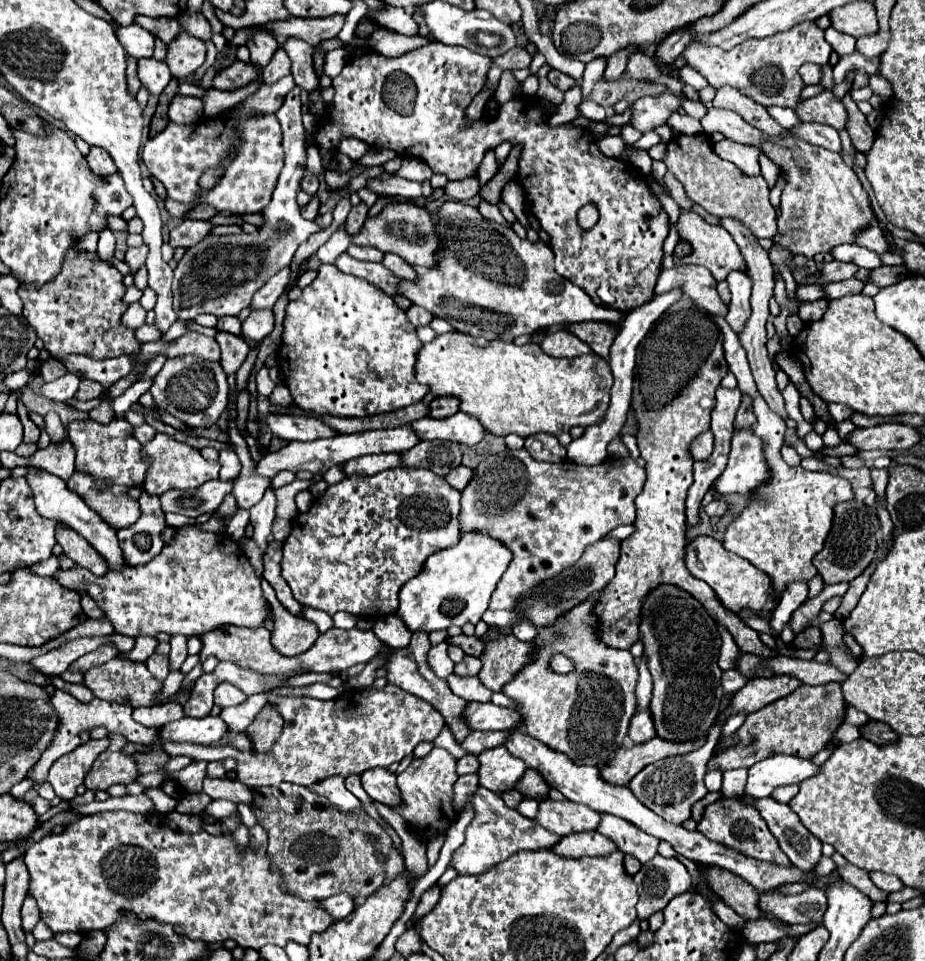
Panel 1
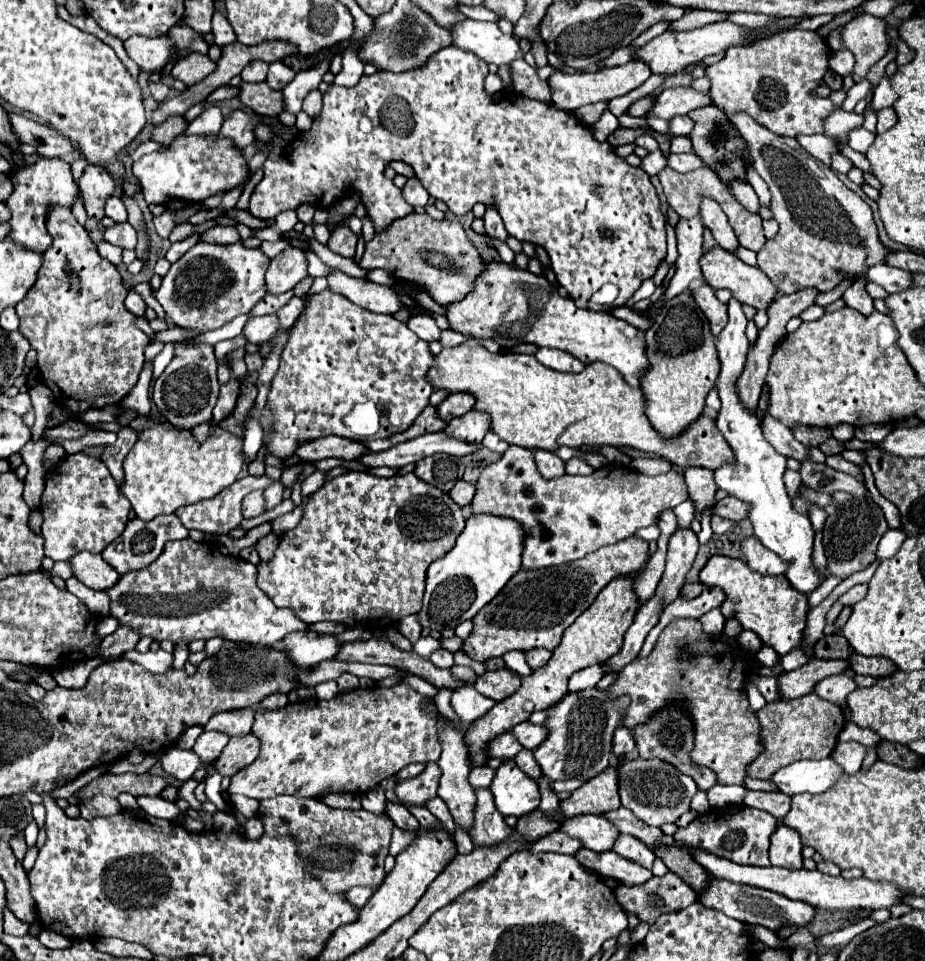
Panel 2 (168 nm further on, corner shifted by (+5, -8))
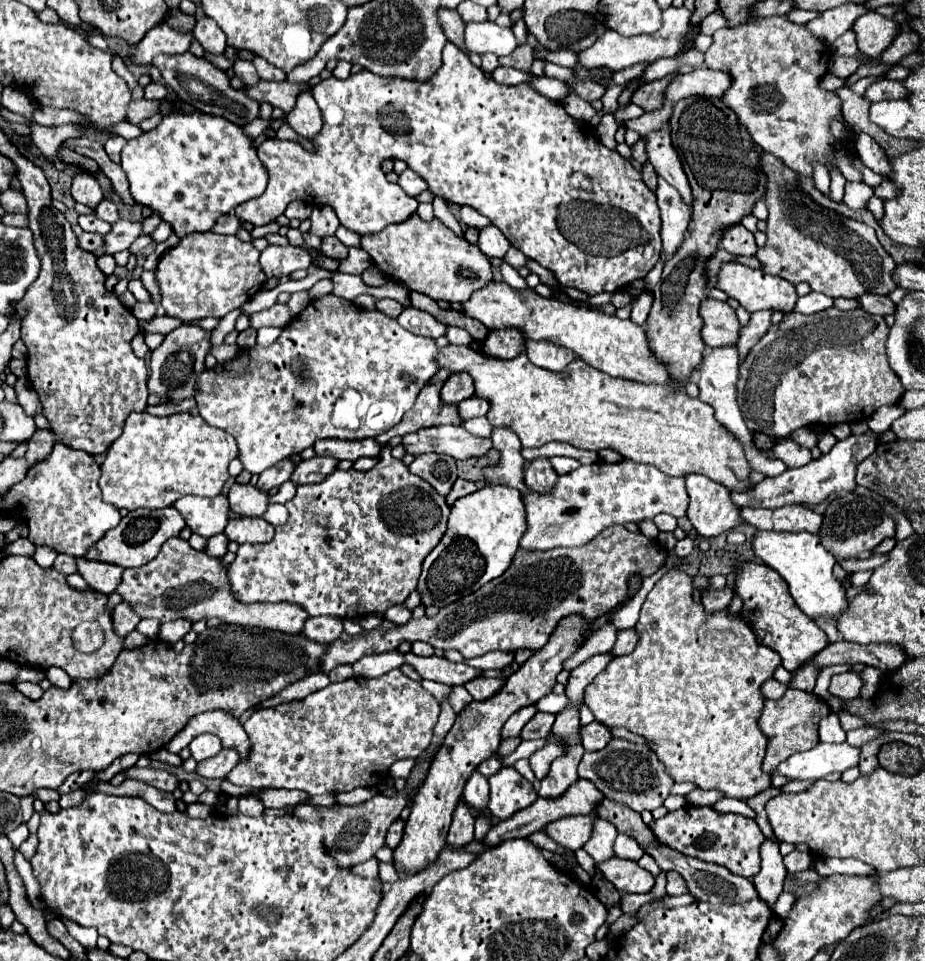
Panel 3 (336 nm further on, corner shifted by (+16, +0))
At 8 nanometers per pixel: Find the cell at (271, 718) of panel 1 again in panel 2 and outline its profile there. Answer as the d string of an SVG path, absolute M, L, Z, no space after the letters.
M245 735L243 739L231 739L217 759L217 771L223 777L233 777L243 767L251 765L259 753L259 739L255 735Z

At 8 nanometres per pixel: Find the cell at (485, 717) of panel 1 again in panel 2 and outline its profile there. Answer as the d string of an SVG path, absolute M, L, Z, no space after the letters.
M525 721L525 723L519 723L511 733L519 739L519 743L523 743L525 749L533 751L533 749L537 749L537 747L545 741L545 737L547 737L547 727L543 727L543 725L533 725L533 723L527 723L527 721Z

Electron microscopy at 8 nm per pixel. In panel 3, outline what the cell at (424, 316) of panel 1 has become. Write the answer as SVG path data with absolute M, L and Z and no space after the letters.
M406 307L398 319L396 319L404 329L408 329L414 335L424 335L424 337L432 337L438 339L440 335L446 333L446 327L442 323L438 323L430 313L414 309L414 307Z

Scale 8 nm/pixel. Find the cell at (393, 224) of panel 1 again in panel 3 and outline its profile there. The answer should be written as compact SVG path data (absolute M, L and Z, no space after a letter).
M418 213L404 223L388 225L384 231L362 237L362 249L370 255L380 271L390 279L404 283L408 289L438 301L466 301L470 295L492 279L492 265L478 245L456 237L440 219L424 221Z

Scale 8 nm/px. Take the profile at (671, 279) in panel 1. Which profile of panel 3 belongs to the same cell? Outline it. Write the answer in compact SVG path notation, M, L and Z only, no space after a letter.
M712 297L702 299L700 317L704 321L702 339L708 347L734 345L738 339L740 323L736 319L736 311L726 303Z

